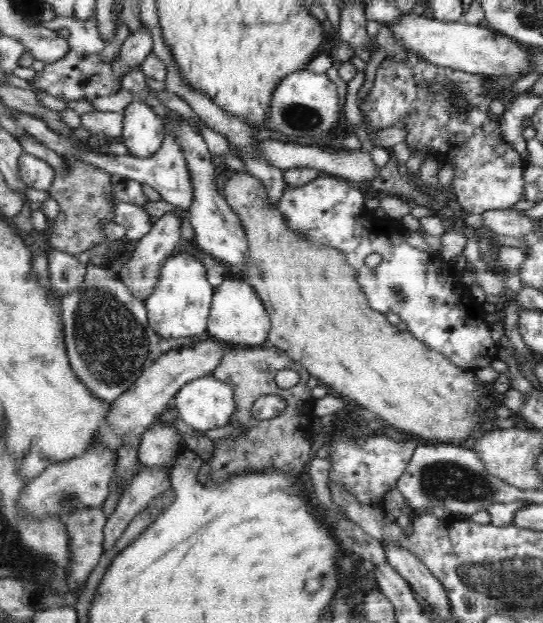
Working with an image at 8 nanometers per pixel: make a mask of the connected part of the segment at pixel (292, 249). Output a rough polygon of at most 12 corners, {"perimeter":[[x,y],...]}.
{"perimeter":[[263,182],[220,183],[264,348],[431,443],[490,421],[472,371],[374,311]]}

